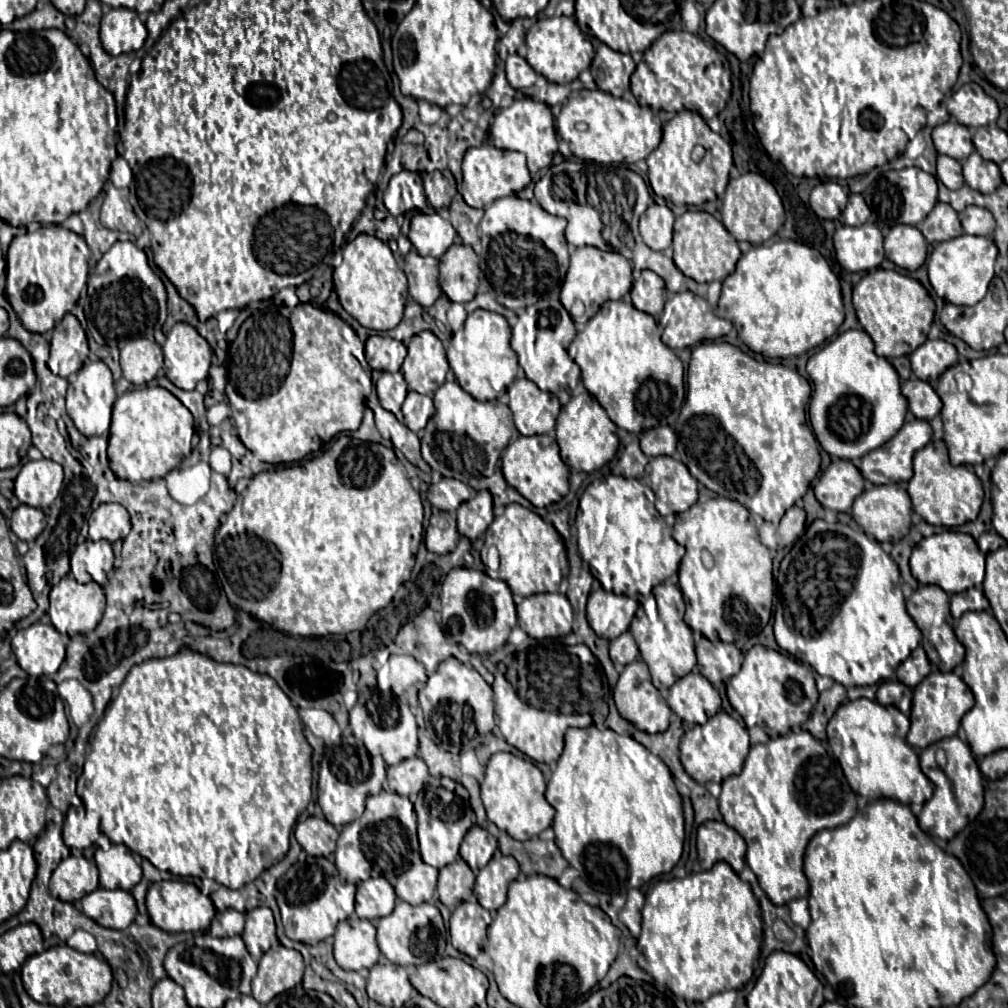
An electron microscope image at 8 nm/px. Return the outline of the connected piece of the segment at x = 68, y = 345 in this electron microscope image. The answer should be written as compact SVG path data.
M67 313L52 331L48 367L54 375L68 377L80 369L89 355L86 333L78 319Z

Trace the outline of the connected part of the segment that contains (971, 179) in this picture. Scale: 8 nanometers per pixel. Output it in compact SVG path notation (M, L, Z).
M976 151L968 159L964 159L962 167L964 167L964 179L966 179L966 183L972 189L980 191L980 193L992 193L1002 183L1002 175L1000 175L998 165L994 161L986 161Z

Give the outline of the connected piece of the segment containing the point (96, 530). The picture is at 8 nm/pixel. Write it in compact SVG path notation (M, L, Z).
M104 503L92 513L88 525L92 541L106 539L114 543L130 533L130 515L120 503Z

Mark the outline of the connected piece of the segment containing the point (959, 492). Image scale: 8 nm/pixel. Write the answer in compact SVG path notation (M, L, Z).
M932 441L914 455L914 477L910 479L908 493L914 511L922 519L926 519L930 525L944 527L958 527L966 521L974 521L978 517L984 497L982 483L974 471L950 465L944 441Z

